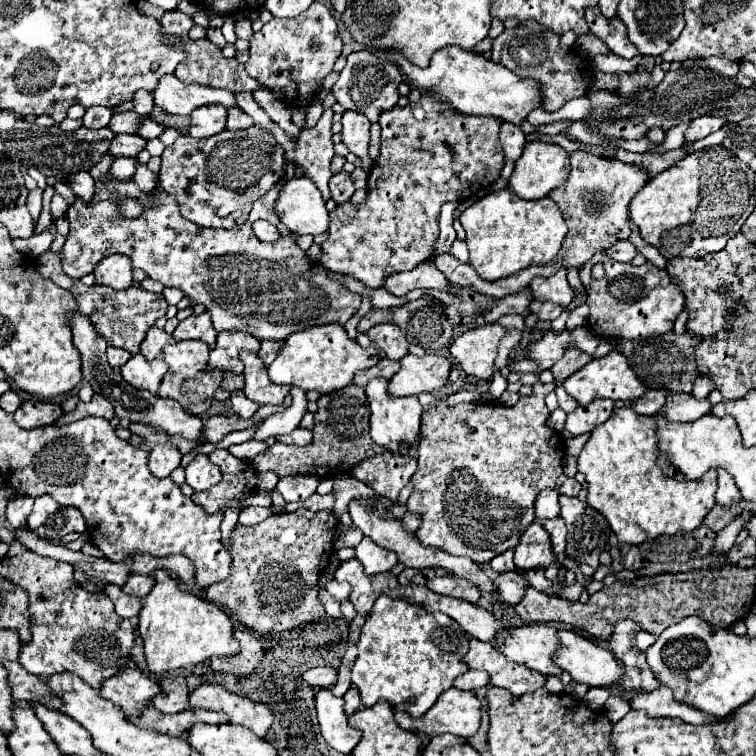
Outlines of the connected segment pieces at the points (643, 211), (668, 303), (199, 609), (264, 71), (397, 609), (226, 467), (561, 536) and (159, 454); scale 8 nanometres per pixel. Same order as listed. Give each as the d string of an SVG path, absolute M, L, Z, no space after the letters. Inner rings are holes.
M709 147L705 151L693 151L685 159L681 159L671 169L653 177L631 201L629 215L633 223L639 227L641 237L659 249L665 259L675 257L705 257L709 253L721 251L727 241L737 235L745 223L745 219L755 209L755 173L741 161L737 155L727 151L725 147Z
M599 251L579 269L579 275L587 287L587 305L591 307L589 329L603 339L645 339L669 333L685 305L683 293L671 283L667 271L649 261L641 267L635 267L631 263L617 263ZM595 263L605 267L603 279L591 277L591 267Z
M173 579L157 581L151 593L143 599L139 633L145 645L147 667L155 675L189 667L211 657L233 657L239 653L239 643L233 637L231 617L215 603L209 603L189 591L181 591Z
M315 1L297 19L271 19L263 25L263 29L251 39L251 55L245 67L247 73L261 85L277 95L283 95L285 105L309 107L317 99L323 79L333 73L333 65L341 57L341 49L343 43L331 9Z
M381 595L375 601L371 615L367 617L361 629L357 649L359 657L353 665L353 685L357 685L361 693L361 703L365 707L371 707L379 699L383 699L395 711L405 711L411 717L425 715L431 705L439 699L439 695L453 687L455 677L463 675L469 669L463 663L463 657L469 651L469 635L457 623L453 623L451 617L443 613L429 613L421 605L413 605L403 599L393 599L389 595Z
M215 449L209 459L219 465L223 473L223 481L209 491L195 493L193 501L199 503L207 513L215 513L225 507L239 507L243 509L239 495L249 495L255 489L257 477L255 469L249 461L233 457L227 449Z
M555 517L555 519L543 519L541 525L547 529L549 537L551 537L551 545L553 545L553 553L559 555L565 551L565 521L561 517Z
M157 445L149 453L149 469L159 479L169 477L171 471L177 469L179 465L181 465L181 453L171 445Z

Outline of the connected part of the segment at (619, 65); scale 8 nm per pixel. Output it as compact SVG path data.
M607 53L607 55L597 55L593 59L593 63L595 63L595 69L597 71L603 71L603 73L619 73L619 71L633 71L641 58L642 55L637 55L635 59L629 59L627 61L623 57L617 57L613 53Z

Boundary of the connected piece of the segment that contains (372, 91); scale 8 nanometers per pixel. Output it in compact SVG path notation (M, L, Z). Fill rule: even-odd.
M363 49L347 57L347 65L341 71L337 83L333 85L333 95L337 103L341 103L345 109L363 113L371 123L377 123L383 111L389 111L393 109L393 105L397 105L397 99L399 99L397 87L401 85L401 81L403 79L401 79L399 67L391 59L387 59L387 55Z

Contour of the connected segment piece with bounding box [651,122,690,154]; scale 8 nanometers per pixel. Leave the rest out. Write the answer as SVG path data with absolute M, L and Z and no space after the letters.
M690 122L681 123L681 125L677 125L676 127L671 128L666 132L666 139L664 143L656 150L651 151L652 153L664 153L673 148L678 148L683 145L685 142L685 131L688 129Z

